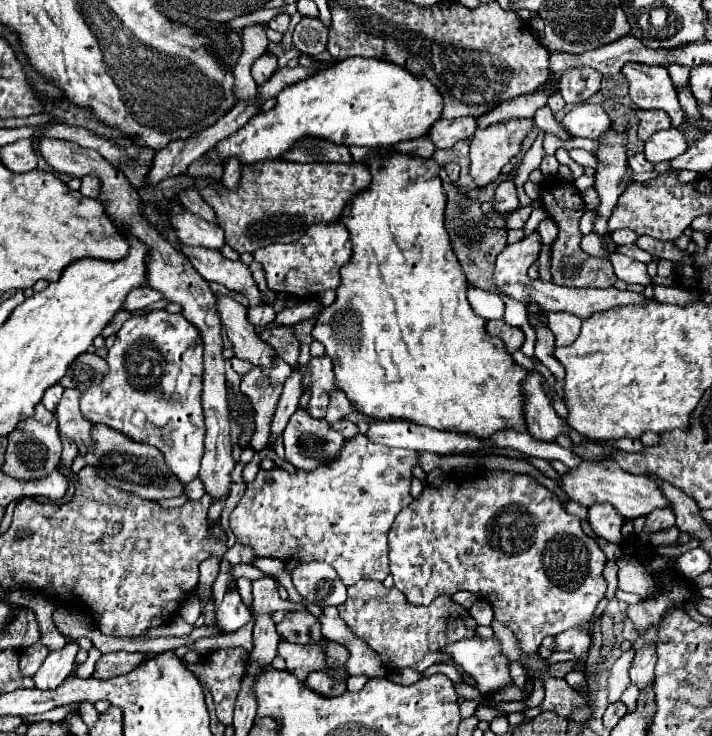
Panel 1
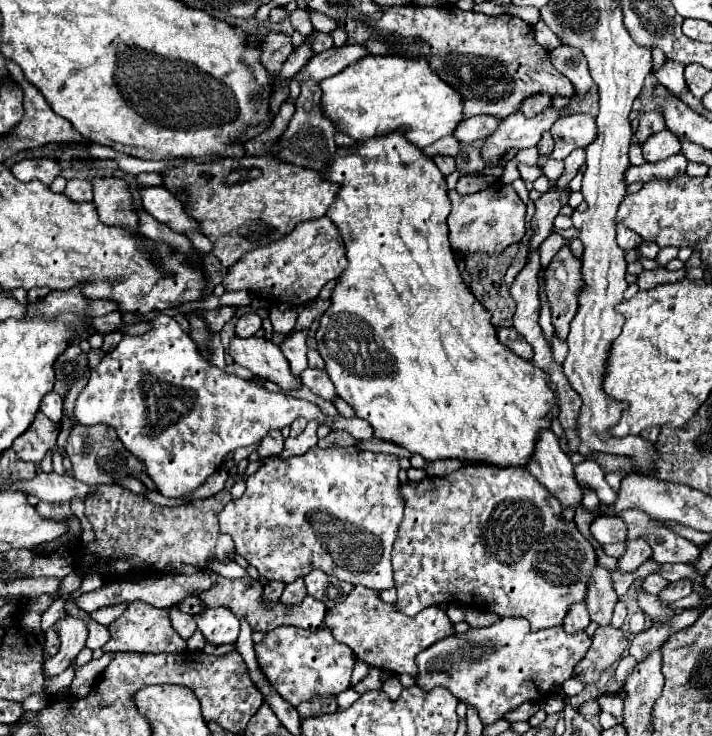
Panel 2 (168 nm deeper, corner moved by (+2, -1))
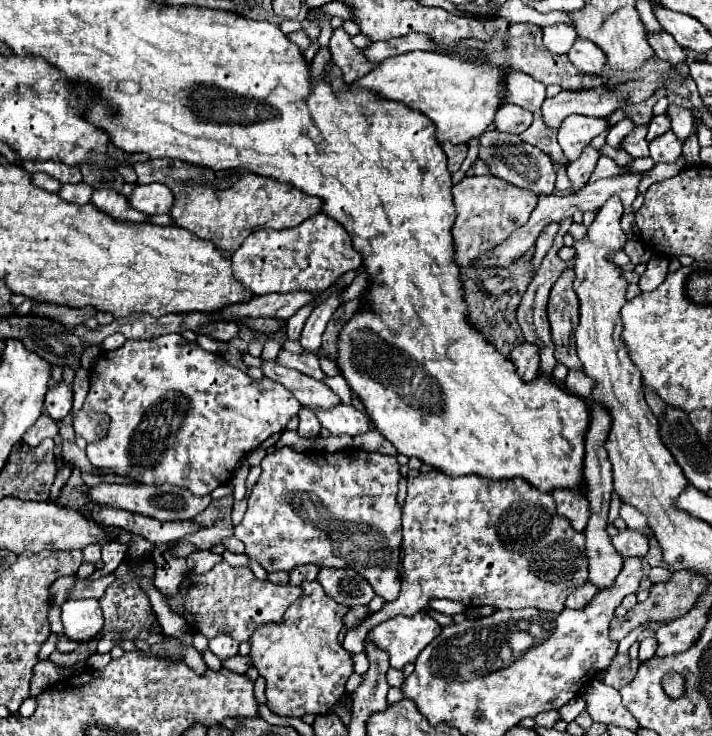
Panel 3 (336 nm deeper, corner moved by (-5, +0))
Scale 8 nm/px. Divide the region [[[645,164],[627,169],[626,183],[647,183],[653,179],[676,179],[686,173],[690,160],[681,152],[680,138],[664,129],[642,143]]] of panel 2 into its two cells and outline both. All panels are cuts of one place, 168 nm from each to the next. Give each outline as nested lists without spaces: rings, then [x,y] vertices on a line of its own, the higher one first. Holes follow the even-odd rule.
[[[668,129],[651,135],[651,138],[642,143],[642,154],[645,162],[659,162],[680,152],[680,138],[677,138],[675,134],[671,134]]]
[[[682,152],[671,155],[668,159],[659,162],[646,162],[642,166],[632,166],[627,169],[626,183],[638,181],[647,183],[653,179],[676,179],[686,173],[690,160]]]

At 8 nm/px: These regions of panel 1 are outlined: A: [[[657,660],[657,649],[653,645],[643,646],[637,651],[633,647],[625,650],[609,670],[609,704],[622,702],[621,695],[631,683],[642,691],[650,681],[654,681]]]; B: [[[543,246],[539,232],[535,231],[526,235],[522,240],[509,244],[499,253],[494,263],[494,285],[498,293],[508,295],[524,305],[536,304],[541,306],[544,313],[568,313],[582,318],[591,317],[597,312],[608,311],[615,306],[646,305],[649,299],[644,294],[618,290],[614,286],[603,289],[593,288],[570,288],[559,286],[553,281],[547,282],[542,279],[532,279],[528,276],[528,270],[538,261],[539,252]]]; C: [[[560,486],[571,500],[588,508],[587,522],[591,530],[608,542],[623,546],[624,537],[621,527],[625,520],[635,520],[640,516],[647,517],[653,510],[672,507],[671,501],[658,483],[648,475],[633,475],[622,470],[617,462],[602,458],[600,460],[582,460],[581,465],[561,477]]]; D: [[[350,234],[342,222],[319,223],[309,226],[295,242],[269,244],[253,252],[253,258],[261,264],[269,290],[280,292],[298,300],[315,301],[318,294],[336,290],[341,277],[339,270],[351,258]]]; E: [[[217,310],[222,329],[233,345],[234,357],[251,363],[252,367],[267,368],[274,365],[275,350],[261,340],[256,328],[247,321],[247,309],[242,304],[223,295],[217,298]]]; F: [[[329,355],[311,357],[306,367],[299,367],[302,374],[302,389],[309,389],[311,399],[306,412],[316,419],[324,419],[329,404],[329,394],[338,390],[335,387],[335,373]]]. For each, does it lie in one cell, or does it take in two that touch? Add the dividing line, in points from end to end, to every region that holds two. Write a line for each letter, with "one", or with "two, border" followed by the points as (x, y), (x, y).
A: two, border (636, 651), (630, 661), (628, 670), (629, 679), (632, 682)
B: one
C: two, border (588, 508), (593, 504), (605, 502), (624, 520)
D: one
E: one
F: one

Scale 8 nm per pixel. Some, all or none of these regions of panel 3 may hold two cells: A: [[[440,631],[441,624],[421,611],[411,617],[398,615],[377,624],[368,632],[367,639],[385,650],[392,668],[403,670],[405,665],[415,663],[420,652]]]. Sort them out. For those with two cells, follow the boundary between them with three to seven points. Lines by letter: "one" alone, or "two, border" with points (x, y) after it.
A: one

